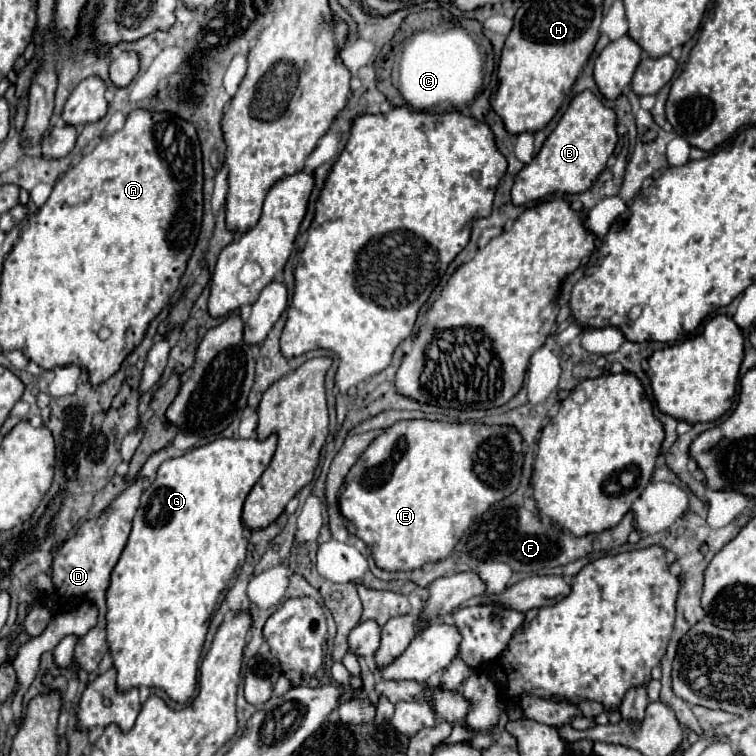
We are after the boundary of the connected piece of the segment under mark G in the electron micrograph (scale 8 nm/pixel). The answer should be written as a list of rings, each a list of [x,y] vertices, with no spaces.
[[[274,433],[264,441],[218,437],[208,445],[164,461],[156,481],[142,493],[130,539],[112,571],[110,587],[106,591],[108,645],[118,671],[118,689],[124,691],[142,685],[160,687],[180,703],[194,695],[198,663],[210,619],[244,565],[248,549],[242,523],[244,499],[268,467],[276,441],[278,437]]]

